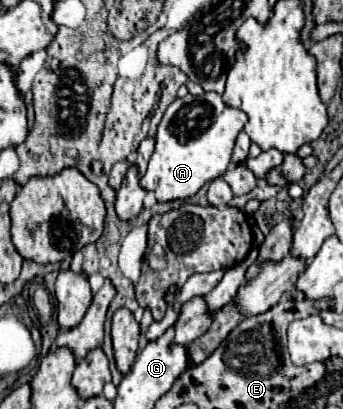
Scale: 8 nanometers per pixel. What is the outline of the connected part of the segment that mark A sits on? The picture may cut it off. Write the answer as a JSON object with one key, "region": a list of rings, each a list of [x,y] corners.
{"region":[[[188,93],[182,99],[174,99],[158,123],[156,149],[146,175],[140,179],[142,187],[154,191],[160,203],[192,197],[204,183],[226,173],[236,137],[246,121],[248,115],[226,107],[218,93],[204,93],[200,97]]]}

